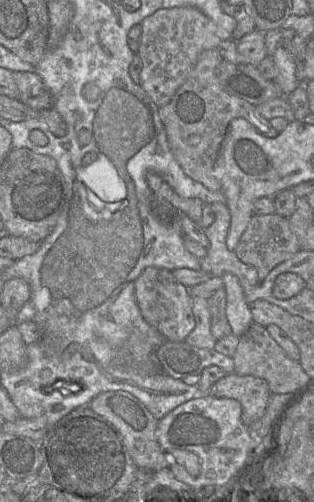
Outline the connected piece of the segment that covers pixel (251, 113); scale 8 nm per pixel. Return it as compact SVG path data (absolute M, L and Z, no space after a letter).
M217 49L203 51L185 83L166 105L159 107L159 116L176 161L187 176L211 191L221 191L221 183L214 176L213 168L231 120L243 118L265 137L273 138L278 134L256 106L227 93L221 87L216 69L222 61Z

